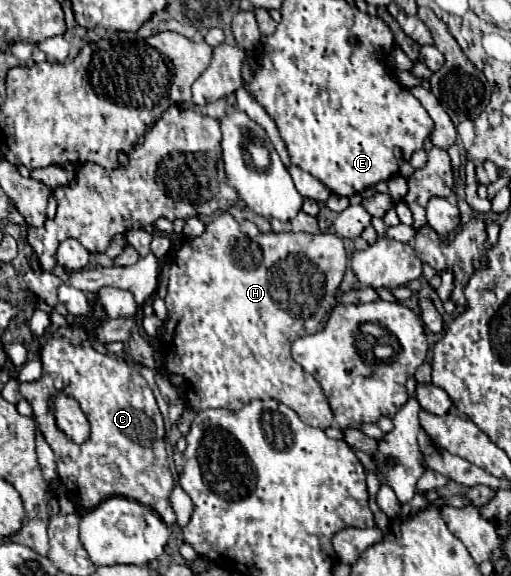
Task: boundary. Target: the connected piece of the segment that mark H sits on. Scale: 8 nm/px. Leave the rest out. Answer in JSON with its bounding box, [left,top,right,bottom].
[162,212,346,428]

